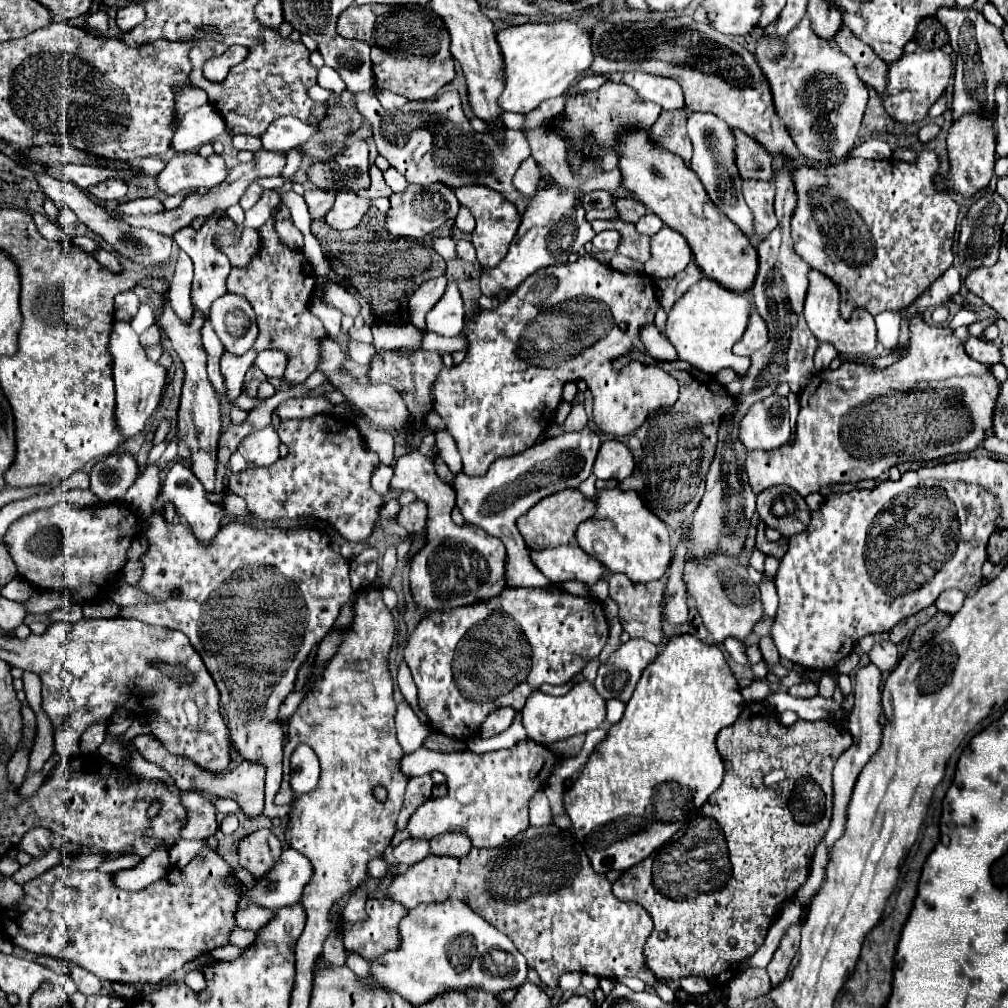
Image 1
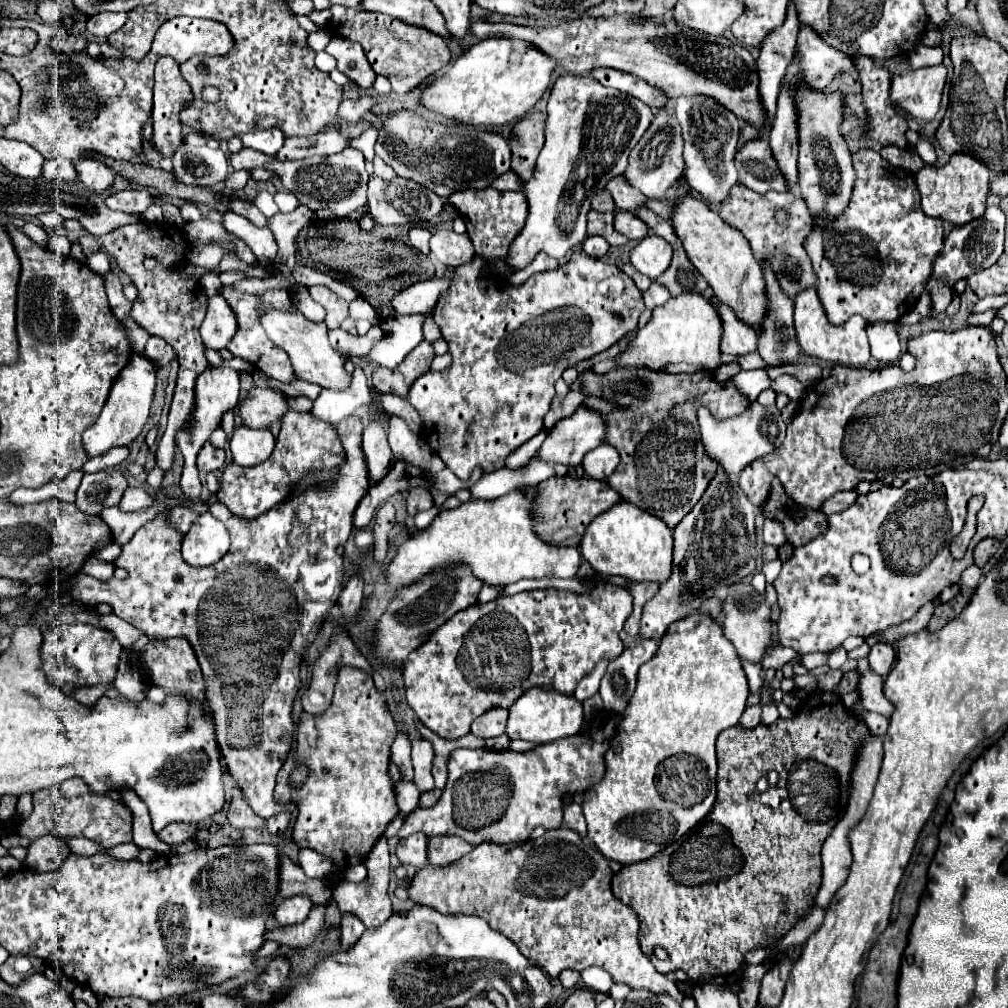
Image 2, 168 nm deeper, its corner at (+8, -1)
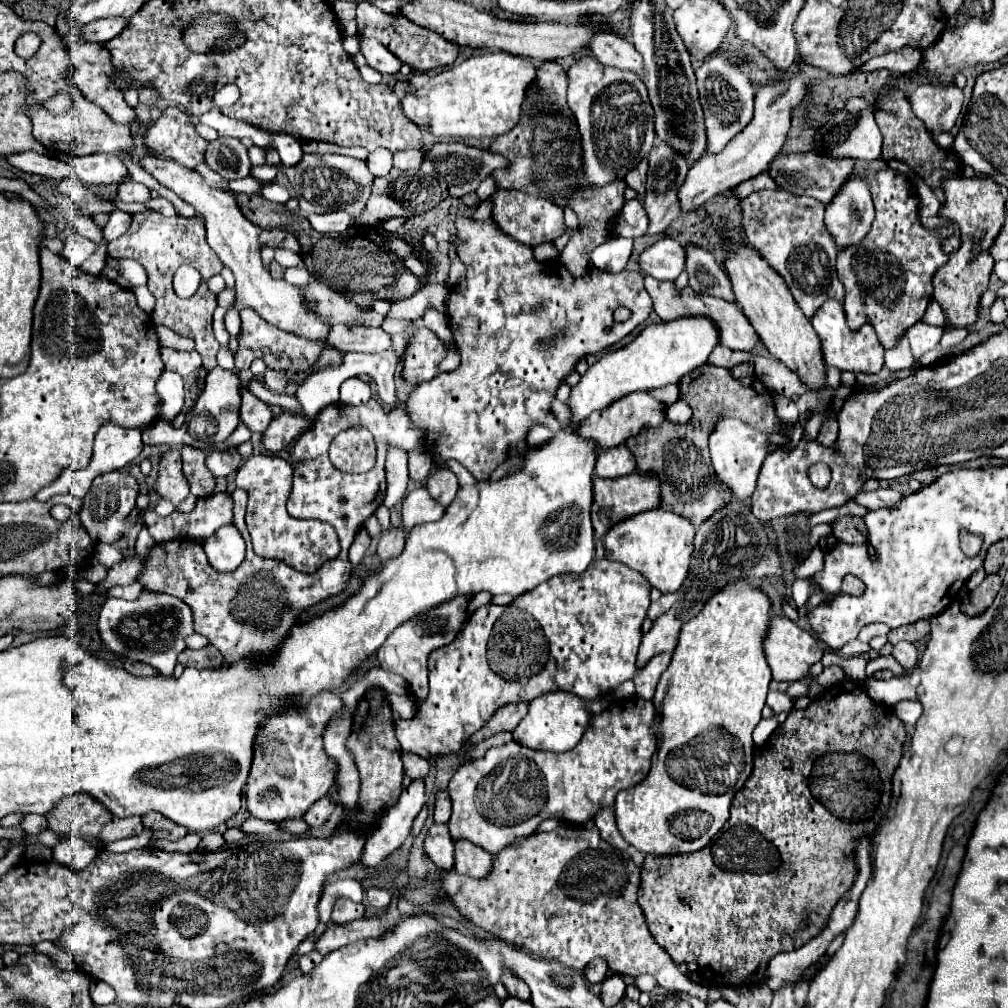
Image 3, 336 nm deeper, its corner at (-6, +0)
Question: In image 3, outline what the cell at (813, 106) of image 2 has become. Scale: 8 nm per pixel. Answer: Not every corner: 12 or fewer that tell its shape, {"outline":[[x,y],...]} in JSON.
{"outline":[[852,173],[826,205],[838,249],[856,245],[874,217],[868,177]]}

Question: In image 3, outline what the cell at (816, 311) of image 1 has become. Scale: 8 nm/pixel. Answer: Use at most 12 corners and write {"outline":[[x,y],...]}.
{"outline":[[828,299],[810,319],[828,365],[878,373],[884,365],[874,327],[848,329]]}

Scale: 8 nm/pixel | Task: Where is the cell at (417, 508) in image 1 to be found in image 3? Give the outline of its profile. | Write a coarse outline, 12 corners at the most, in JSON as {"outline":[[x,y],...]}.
{"outline":[[448,469],[426,479],[430,497],[448,507],[458,491],[458,479]]}

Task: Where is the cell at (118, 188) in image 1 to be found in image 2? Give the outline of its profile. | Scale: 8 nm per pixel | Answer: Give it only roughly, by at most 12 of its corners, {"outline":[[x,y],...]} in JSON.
{"outline":[[78,160],[78,180],[92,192],[112,186],[114,174],[96,160]]}

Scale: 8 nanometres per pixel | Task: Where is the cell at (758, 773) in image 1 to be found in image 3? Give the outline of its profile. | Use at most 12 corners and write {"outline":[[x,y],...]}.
{"outline":[[850,679],[792,709],[638,903],[730,987],[828,923],[904,723]]}

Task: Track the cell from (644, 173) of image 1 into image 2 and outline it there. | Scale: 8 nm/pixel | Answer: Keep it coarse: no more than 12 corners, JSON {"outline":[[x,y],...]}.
{"outline":[[714,208],[670,222],[716,298],[760,334],[768,298],[746,238]]}

